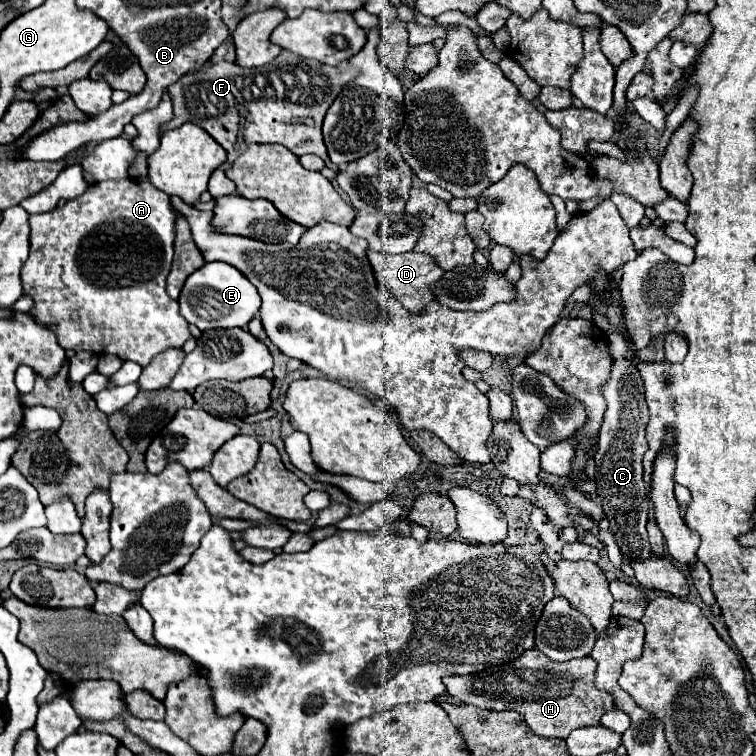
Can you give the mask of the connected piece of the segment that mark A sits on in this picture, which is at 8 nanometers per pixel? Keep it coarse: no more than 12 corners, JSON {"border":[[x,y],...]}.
{"border":[[147,178],[29,216],[29,316],[147,366],[189,324]]}

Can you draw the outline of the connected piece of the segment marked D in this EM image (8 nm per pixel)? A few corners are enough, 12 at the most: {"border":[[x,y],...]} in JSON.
{"border":[[367,252],[411,312],[433,302],[443,270],[427,254]]}

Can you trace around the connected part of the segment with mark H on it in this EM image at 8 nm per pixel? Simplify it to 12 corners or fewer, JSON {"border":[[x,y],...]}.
{"border":[[541,650],[445,676],[447,694],[515,710],[543,738],[597,726],[613,710],[591,656]]}

